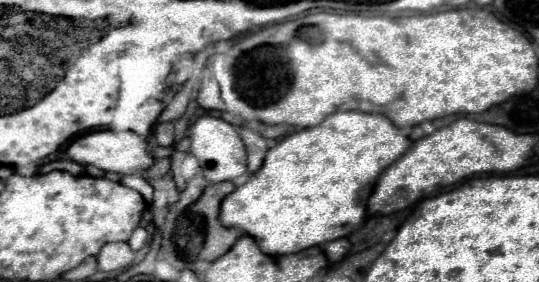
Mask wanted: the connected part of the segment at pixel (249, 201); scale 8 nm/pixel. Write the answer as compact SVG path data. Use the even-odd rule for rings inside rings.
M334 112L322 124L298 130L266 152L258 172L222 200L220 222L252 236L268 256L284 256L348 236L366 218L366 200L382 174L410 146L410 140L386 116L366 112Z

